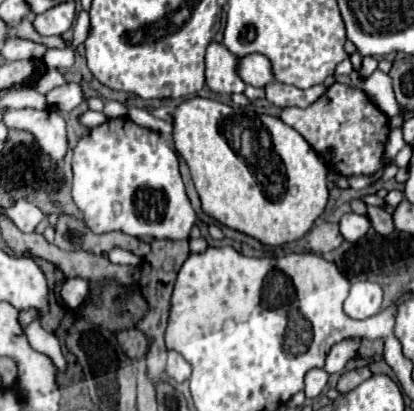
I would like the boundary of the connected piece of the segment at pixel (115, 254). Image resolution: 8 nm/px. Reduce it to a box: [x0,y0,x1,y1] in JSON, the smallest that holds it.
[108,248,140,266]

